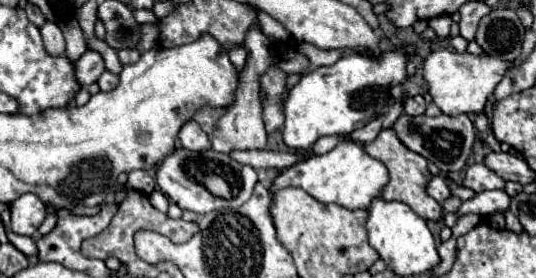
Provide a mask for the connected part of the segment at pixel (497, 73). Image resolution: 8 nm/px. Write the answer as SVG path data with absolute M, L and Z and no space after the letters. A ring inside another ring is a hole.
M439 49L431 53L423 63L423 77L429 85L429 93L433 103L445 115L461 115L461 113L483 113L489 97L493 95L495 87L509 71L511 63L503 61L495 55L471 55L471 53L457 53L449 49Z

